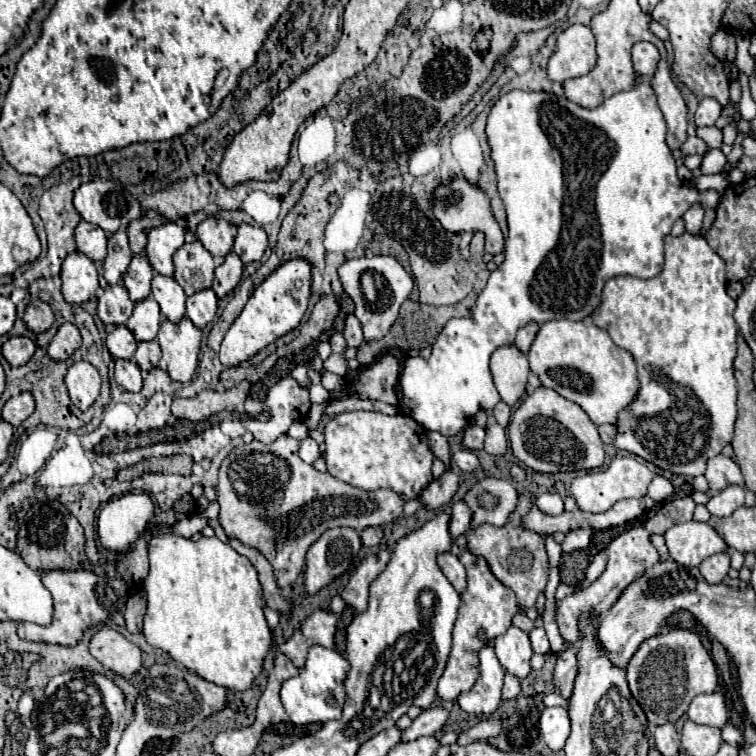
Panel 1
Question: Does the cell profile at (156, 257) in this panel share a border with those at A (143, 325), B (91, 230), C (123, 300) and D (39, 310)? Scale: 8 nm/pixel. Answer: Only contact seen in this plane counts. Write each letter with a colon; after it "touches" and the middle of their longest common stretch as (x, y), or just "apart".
A: apart
B: apart
C: apart
D: apart

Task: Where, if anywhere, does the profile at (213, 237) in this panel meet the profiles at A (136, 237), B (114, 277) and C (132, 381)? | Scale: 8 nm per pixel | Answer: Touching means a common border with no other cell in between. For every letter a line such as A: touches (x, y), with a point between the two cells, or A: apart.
A: apart
B: apart
C: apart

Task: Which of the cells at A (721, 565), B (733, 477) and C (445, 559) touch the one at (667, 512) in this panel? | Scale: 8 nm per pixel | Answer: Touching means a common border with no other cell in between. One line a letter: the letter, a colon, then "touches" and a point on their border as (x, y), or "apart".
A: apart
B: apart
C: apart

